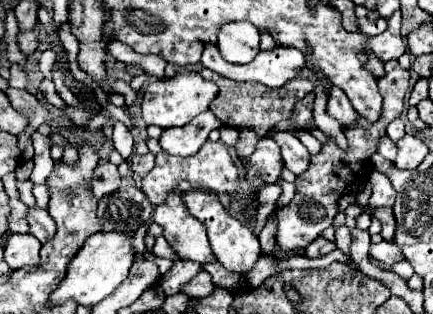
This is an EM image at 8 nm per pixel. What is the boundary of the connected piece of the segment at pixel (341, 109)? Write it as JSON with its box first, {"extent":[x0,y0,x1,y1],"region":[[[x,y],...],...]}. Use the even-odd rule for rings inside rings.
{"extent":[327,88,357,128],"region":[[[337,88],[331,90],[329,102],[327,102],[327,114],[331,118],[339,120],[343,128],[351,128],[351,126],[357,124],[357,112],[351,108],[347,96],[341,90],[337,90]]]}

